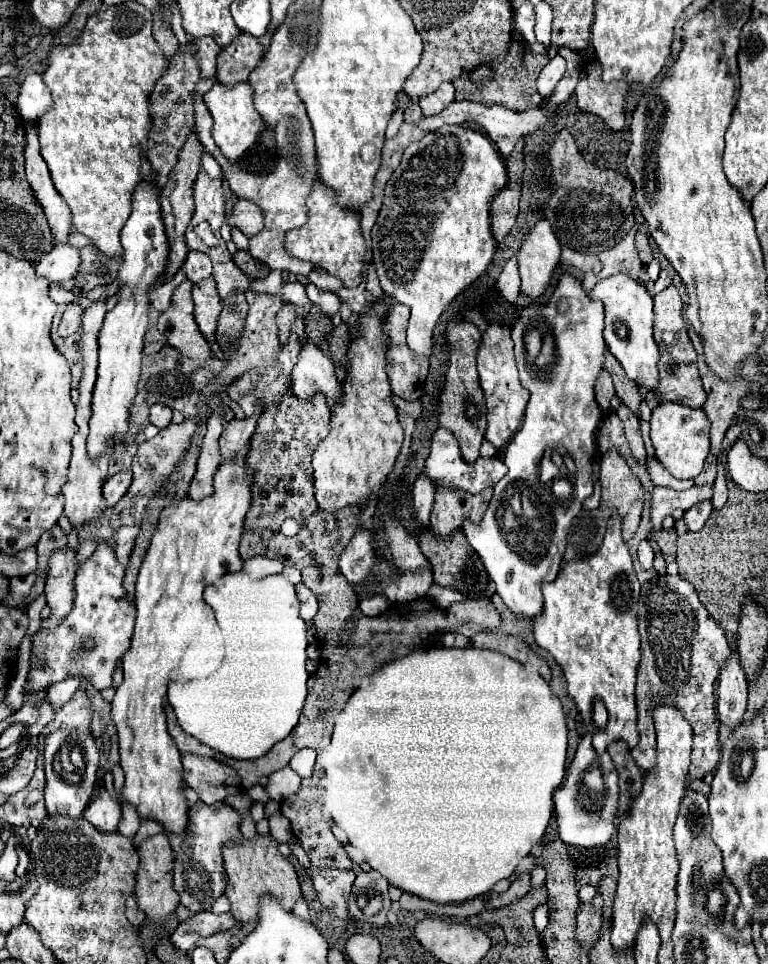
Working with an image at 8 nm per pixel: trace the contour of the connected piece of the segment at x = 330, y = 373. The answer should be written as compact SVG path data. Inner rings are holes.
M315 344L301 346L291 376L291 390L299 400L309 400L315 392L321 392L327 398L329 408L333 408L337 400L343 398L343 388L337 382L333 362Z

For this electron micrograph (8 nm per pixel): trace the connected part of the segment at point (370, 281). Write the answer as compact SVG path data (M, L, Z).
M373 264L367 266L367 290L369 290L375 298L381 298L381 296L383 296L383 290L381 290L381 286L379 286L379 278L377 278L377 274L375 274Z

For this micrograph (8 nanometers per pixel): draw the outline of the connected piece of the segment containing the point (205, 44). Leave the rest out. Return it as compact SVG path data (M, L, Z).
M201 38L201 40L193 40L193 42L197 46L197 60L201 66L201 78L215 80L217 54L221 52L221 48L217 46L217 42L213 42L213 38Z

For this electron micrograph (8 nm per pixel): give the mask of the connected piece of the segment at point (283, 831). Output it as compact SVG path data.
M277 812L269 818L269 826L271 826L271 836L277 842L289 842L291 840L291 822L281 812Z

